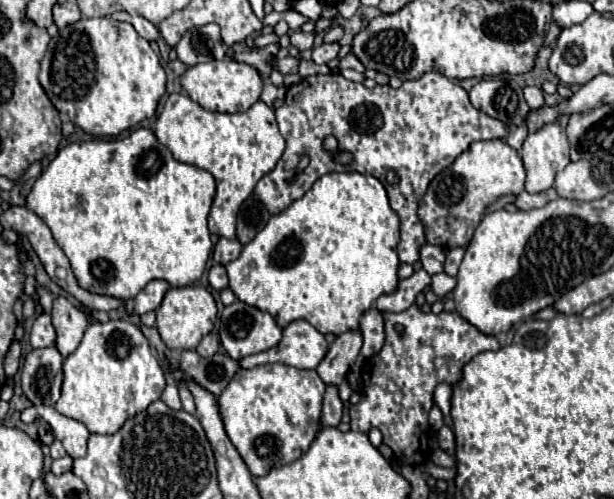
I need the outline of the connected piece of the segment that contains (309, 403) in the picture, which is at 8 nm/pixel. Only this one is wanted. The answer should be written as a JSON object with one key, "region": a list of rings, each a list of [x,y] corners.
{"region":[[[281,363],[239,369],[217,397],[225,431],[243,457],[253,477],[263,477],[275,467],[289,465],[305,455],[319,433],[325,383],[315,371],[303,371]]]}

